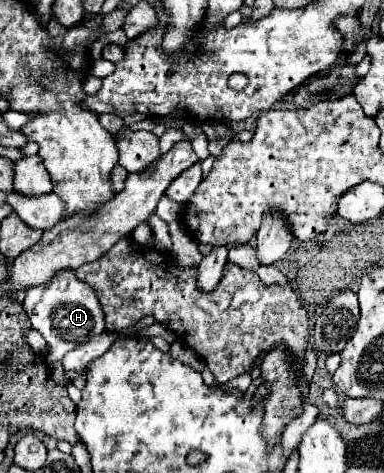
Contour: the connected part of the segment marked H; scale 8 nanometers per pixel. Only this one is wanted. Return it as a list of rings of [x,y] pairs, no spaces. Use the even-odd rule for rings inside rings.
[[[60,270],[58,274],[54,274],[50,282],[42,286],[32,286],[30,290],[26,290],[26,298],[22,306],[28,318],[32,320],[34,330],[38,330],[48,342],[48,348],[50,348],[48,366],[52,366],[56,360],[62,360],[66,352],[88,342],[92,336],[104,332],[102,306],[98,304],[98,298],[94,298],[94,290],[88,284],[80,282],[74,270]]]

